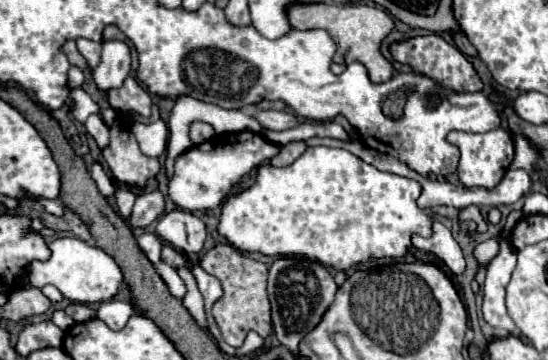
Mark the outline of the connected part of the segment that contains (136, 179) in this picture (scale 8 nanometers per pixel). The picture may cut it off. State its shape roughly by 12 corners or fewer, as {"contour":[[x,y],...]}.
{"contour":[[110,128],[102,156],[114,178],[144,186],[160,172],[128,128]]}

